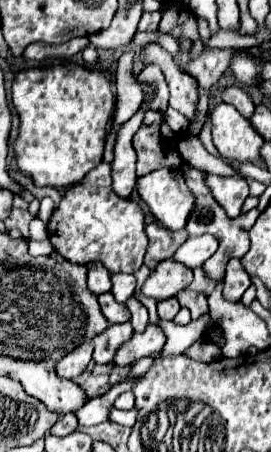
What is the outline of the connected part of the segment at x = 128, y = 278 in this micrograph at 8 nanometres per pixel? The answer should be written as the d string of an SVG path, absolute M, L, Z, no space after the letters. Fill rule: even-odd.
M112 274L112 294L118 302L126 302L136 288L136 278L132 274Z

